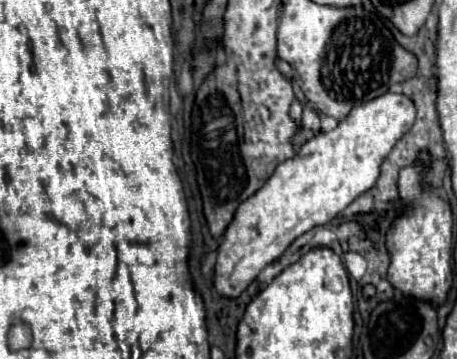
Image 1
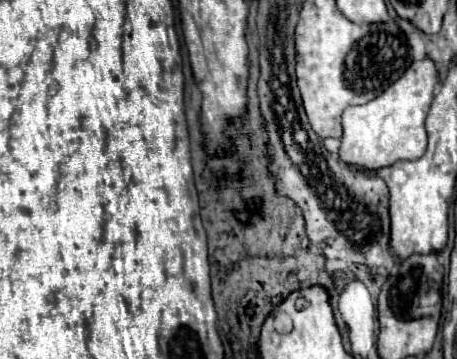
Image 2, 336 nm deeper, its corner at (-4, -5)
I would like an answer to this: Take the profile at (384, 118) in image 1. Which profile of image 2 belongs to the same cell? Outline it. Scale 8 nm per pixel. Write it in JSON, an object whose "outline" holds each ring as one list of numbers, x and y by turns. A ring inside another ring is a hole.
{"outline":[[429,59,411,63,409,71,379,97,365,105,347,107,343,111,343,137,339,159,357,169,381,169,401,159,419,159,427,147,425,115,439,83,435,63]]}

